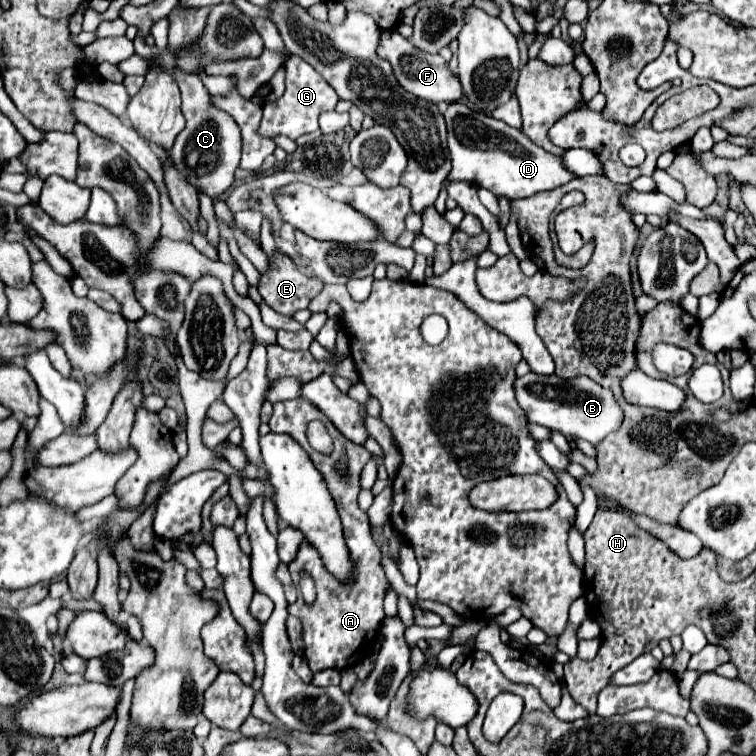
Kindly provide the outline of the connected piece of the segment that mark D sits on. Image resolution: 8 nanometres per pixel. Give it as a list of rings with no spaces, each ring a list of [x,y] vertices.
[[[450,103],[444,119],[452,157],[450,181],[468,181],[478,187],[486,187],[496,197],[514,201],[546,191],[546,183],[568,183],[576,179],[576,175],[564,167],[560,157],[544,151],[536,143],[530,143],[520,129],[514,129],[504,121],[492,119],[484,113],[472,113],[472,109],[462,103]]]

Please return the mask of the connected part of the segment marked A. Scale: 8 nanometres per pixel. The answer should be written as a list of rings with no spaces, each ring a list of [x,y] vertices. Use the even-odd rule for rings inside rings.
[[[302,397],[274,403],[274,413],[272,413],[268,425],[274,433],[288,433],[310,455],[312,463],[322,473],[322,477],[328,485],[328,491],[338,507],[342,527],[344,527],[346,547],[350,551],[350,561],[352,561],[350,579],[338,581],[334,575],[330,575],[330,571],[326,571],[320,555],[314,551],[314,545],[310,545],[308,539],[304,539],[298,549],[296,559],[288,565],[288,571],[290,571],[294,583],[298,583],[302,569],[306,569],[314,577],[316,601],[312,605],[306,605],[300,595],[296,599],[296,603],[288,605],[288,613],[298,615],[304,623],[304,659],[308,661],[312,673],[318,673],[318,671],[324,671],[330,667],[332,669],[352,667],[356,661],[366,659],[374,651],[376,635],[378,635],[380,623],[384,619],[382,599],[384,599],[384,589],[388,585],[384,569],[380,567],[380,549],[370,535],[368,517],[358,507],[358,493],[362,489],[360,487],[360,471],[372,459],[372,455],[362,445],[356,445],[350,439],[346,439],[318,407],[314,407],[308,399],[302,399]],[[314,419],[320,419],[328,427],[328,433],[334,439],[334,451],[330,455],[314,451],[306,439],[306,427]]]

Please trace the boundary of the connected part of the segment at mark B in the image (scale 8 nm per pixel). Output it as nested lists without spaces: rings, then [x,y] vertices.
[[[528,373],[524,377],[514,379],[514,393],[518,405],[522,407],[530,423],[538,423],[548,429],[560,431],[566,439],[580,437],[590,443],[598,443],[608,433],[616,431],[622,423],[622,409],[616,405],[612,391],[596,385],[588,377],[560,379],[556,375],[544,377],[544,375]]]

